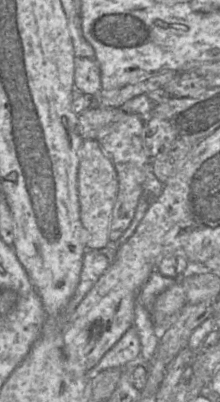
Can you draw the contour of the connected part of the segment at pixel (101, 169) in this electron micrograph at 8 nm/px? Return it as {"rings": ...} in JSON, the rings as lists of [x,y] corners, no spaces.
{"rings":[[[96,139],[83,140],[79,149],[77,175],[80,220],[87,232],[87,249],[101,249],[107,246],[109,224],[118,192],[118,178],[110,157],[102,150]]]}

